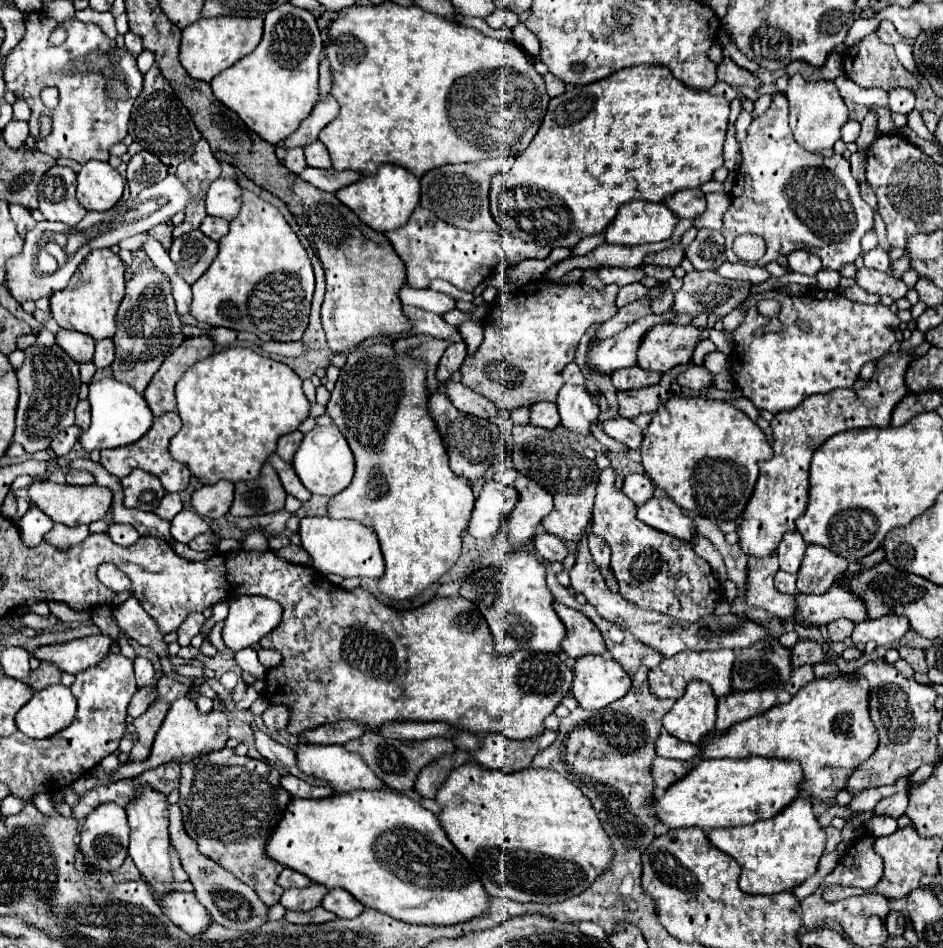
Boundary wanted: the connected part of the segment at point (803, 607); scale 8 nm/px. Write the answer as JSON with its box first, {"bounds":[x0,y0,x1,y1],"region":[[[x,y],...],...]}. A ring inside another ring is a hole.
{"bounds":[796,586,868,626],"region":[[[832,586],[826,594],[820,596],[796,596],[796,618],[802,624],[808,626],[824,626],[838,618],[846,618],[852,622],[862,622],[868,618],[864,610],[864,602],[856,598],[850,590],[844,590],[840,586]]]}

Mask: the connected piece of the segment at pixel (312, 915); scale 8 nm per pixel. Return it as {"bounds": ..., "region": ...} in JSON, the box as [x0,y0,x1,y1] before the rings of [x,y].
{"bounds":[284,906,336,924],"region":[[[322,906],[308,910],[308,912],[296,912],[296,910],[288,910],[284,916],[288,922],[292,924],[322,924],[322,922],[330,922],[332,918],[336,918],[336,914],[324,910]]]}

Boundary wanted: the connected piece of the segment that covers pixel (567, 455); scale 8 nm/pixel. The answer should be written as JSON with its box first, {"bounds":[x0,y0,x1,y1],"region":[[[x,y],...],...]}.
{"bounds":[512,424,600,542],"region":[[[530,424],[514,426],[512,428],[514,440],[514,464],[516,470],[538,484],[542,484],[554,496],[554,510],[542,520],[542,526],[548,534],[558,536],[560,540],[578,542],[588,528],[594,508],[596,484],[600,470],[596,468],[594,460],[584,458],[584,448],[572,436],[568,436],[562,428],[554,430],[540,430]]]}

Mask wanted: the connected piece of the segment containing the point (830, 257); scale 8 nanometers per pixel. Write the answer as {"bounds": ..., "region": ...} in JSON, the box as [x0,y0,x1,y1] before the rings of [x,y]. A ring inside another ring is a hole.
{"bounds":[722,92,874,270],"region":[[[778,92],[778,94],[772,94],[772,102],[770,102],[768,110],[766,110],[760,118],[754,118],[754,120],[752,120],[752,124],[750,124],[750,128],[748,128],[748,136],[746,136],[746,140],[740,144],[740,154],[742,154],[742,164],[740,164],[740,168],[738,168],[738,172],[736,172],[736,184],[734,184],[734,188],[732,188],[732,192],[730,192],[732,204],[730,204],[728,212],[724,214],[724,226],[722,226],[722,234],[724,234],[724,238],[726,238],[728,262],[740,262],[740,264],[748,264],[748,266],[766,266],[768,262],[778,260],[780,256],[788,256],[792,250],[800,250],[800,248],[812,250],[812,254],[820,256],[822,266],[828,268],[828,270],[840,270],[842,266],[856,262],[856,258],[862,254],[862,250],[860,250],[860,240],[862,240],[862,236],[864,236],[868,230],[872,230],[872,226],[874,226],[874,212],[872,212],[870,206],[860,198],[858,182],[854,180],[854,176],[852,176],[852,172],[850,172],[850,162],[848,162],[844,156],[834,154],[832,158],[824,158],[824,156],[808,154],[804,148],[800,148],[800,146],[796,144],[796,140],[794,140],[794,136],[792,136],[792,132],[790,132],[790,126],[788,126],[788,100],[786,100],[784,94],[780,94],[780,92]],[[740,234],[758,234],[758,236],[764,238],[764,242],[766,242],[766,254],[764,254],[758,262],[744,262],[744,260],[740,260],[740,258],[734,256],[734,252],[732,252],[732,242],[734,242],[734,238],[740,236]]]}

